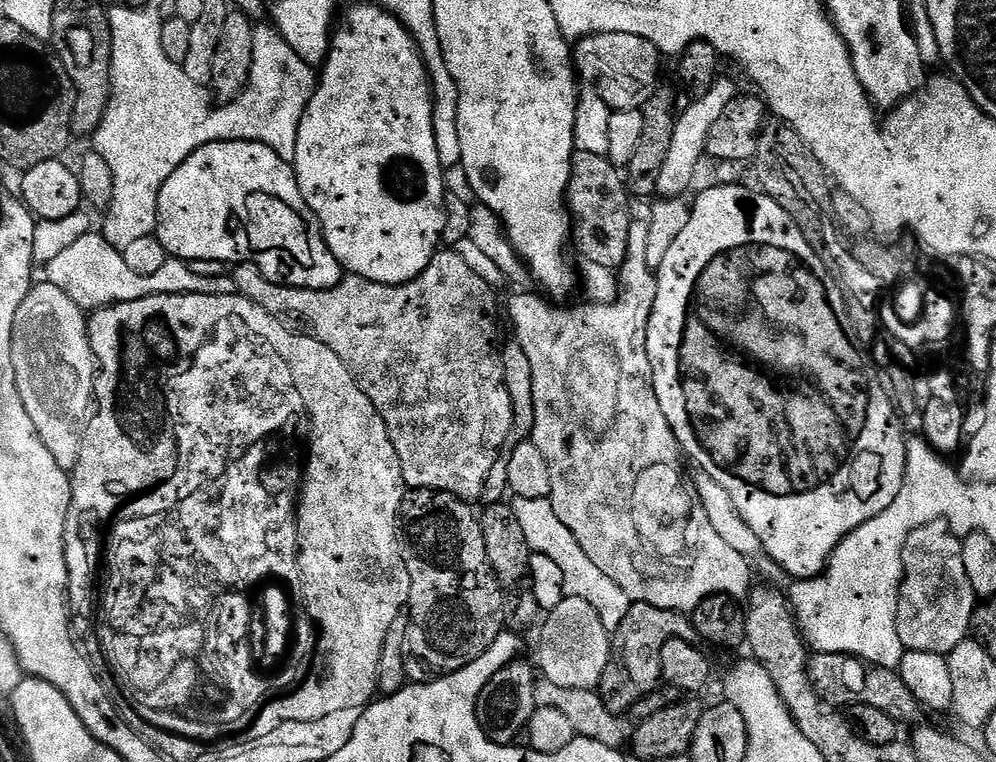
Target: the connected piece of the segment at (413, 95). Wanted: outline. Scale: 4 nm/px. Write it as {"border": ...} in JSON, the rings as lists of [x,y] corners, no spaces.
{"border":[[[379,3],[354,5],[345,14],[344,21],[341,24],[339,21],[338,31],[330,44],[328,58],[319,69],[313,94],[298,128],[297,156],[294,163],[298,190],[302,190],[302,198],[306,198],[306,206],[310,206],[310,210],[316,216],[316,221],[323,227],[328,249],[334,254],[334,258],[338,258],[341,269],[347,270],[353,276],[361,276],[379,284],[405,284],[418,278],[418,274],[422,274],[422,270],[430,266],[430,262],[441,247],[445,217],[444,176],[446,176],[446,170],[440,165],[438,158],[436,127],[432,117],[433,107],[432,81],[416,39],[408,33],[397,16],[386,11]]]}

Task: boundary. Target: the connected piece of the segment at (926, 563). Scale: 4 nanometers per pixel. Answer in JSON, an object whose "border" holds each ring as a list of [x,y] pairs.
{"border":[[[945,520],[930,522],[908,536],[904,547],[904,582],[898,589],[900,594],[898,634],[907,651],[947,656],[963,640],[969,639],[972,619],[978,607],[978,597],[974,586],[970,586],[970,577],[966,574],[965,563],[962,562],[963,545],[963,539],[954,531],[953,525],[947,524]]]}

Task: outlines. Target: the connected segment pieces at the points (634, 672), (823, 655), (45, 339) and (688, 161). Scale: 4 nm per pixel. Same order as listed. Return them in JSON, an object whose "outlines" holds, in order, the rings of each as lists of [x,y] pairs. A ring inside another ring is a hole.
{"outlines":[[[[633,603],[628,609],[626,618],[619,621],[614,632],[612,657],[600,679],[598,689],[602,702],[617,714],[631,713],[632,707],[646,694],[661,687],[662,674],[662,646],[668,640],[697,639],[696,628],[685,613],[662,610],[658,606]]],[[[816,652],[810,660],[810,671],[812,686],[825,704],[832,704],[841,710],[850,710],[856,704],[874,706],[904,726],[921,719],[922,705],[895,668],[879,668],[876,664],[841,652]]],[[[37,283],[26,302],[18,306],[12,335],[14,374],[22,406],[38,430],[38,438],[54,454],[54,462],[65,470],[75,468],[82,454],[84,430],[94,412],[98,365],[88,337],[85,309],[80,308],[58,286]]],[[[717,78],[709,88],[703,89],[693,99],[690,110],[679,113],[674,126],[674,142],[670,142],[670,154],[666,154],[666,163],[662,166],[662,174],[658,177],[657,193],[664,198],[680,198],[692,184],[696,171],[700,168],[700,159],[705,159],[708,147],[706,138],[710,134],[710,126],[722,118],[722,110],[730,106],[730,102],[738,94],[738,88],[732,80]]]]}

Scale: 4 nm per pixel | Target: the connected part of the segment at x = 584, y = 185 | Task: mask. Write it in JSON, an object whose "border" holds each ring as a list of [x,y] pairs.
{"border":[[[585,152],[573,155],[566,203],[568,215],[572,217],[574,248],[576,244],[585,261],[615,270],[624,265],[630,242],[630,226],[634,219],[628,200],[630,201],[630,192],[625,177],[607,156]]]}

